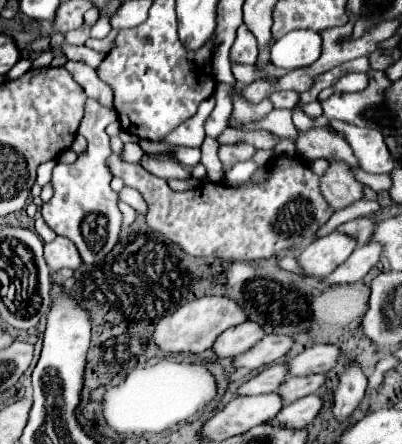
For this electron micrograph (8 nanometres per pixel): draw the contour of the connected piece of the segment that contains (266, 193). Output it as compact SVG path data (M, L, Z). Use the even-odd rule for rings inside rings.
M116 154L108 158L108 168L112 176L118 176L124 180L126 186L136 188L146 204L146 224L166 236L170 242L178 244L186 254L190 256L214 256L220 260L240 260L240 262L250 262L258 258L272 258L280 254L282 250L290 250L292 246L302 246L308 244L314 238L314 232L318 226L322 226L330 216L330 206L326 200L322 200L318 192L318 176L304 166L304 162L298 156L282 156L274 160L272 176L266 184L262 186L250 186L250 188L222 188L222 184L198 184L192 190L186 192L174 192L166 180L150 174L144 170L140 164L128 164L122 162Z

